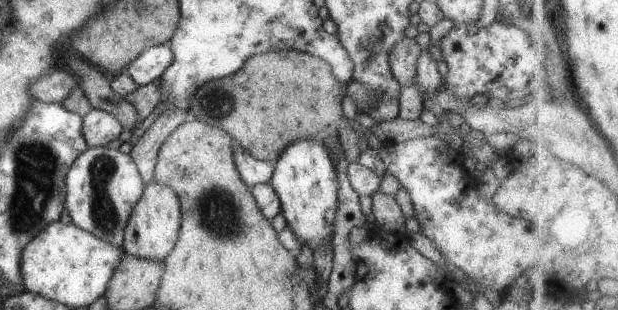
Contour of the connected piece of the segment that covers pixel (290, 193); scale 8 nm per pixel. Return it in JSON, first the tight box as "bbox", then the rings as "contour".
{"bbox":[269,138,339,252],"contour":[[[311,138],[293,141],[276,160],[269,184],[279,199],[281,214],[286,220],[288,228],[295,233],[301,245],[307,243],[313,252],[322,242],[326,242],[327,238],[331,238],[333,232],[339,187],[337,173],[335,173],[331,158],[332,155],[323,141]]]}

